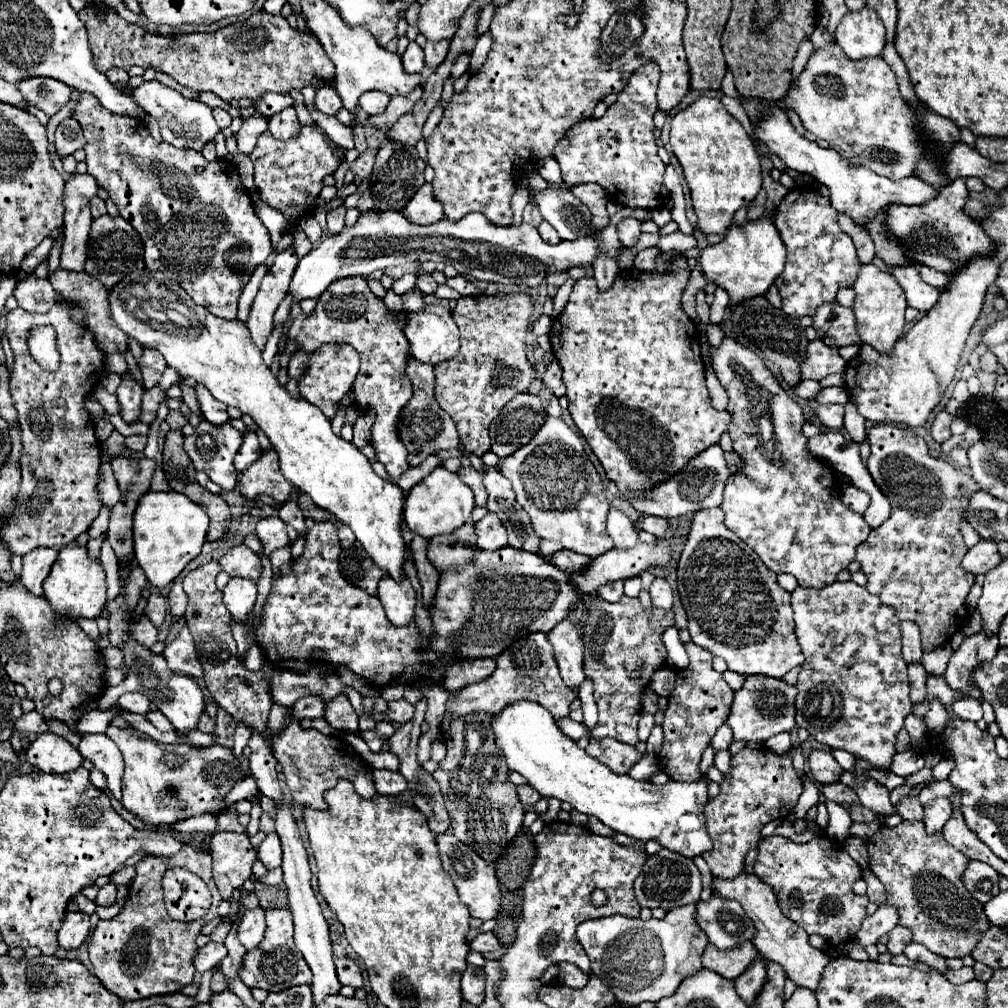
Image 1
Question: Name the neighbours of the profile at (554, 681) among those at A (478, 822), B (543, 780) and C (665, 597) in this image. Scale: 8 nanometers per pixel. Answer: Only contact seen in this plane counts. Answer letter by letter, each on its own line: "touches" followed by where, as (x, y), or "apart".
A: touches (468, 715)
B: touches (528, 699)
C: apart

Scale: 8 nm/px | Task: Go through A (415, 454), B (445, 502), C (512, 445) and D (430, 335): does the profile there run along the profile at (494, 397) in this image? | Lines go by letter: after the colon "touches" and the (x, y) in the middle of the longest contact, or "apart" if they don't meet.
A: touches (443, 408)
B: apart
C: touches (497, 415)
D: touches (459, 340)

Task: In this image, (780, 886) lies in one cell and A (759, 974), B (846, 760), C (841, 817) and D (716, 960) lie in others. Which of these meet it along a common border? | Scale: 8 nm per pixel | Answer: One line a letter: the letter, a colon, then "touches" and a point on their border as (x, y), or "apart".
A: apart
B: apart
C: touches (834, 839)
D: apart

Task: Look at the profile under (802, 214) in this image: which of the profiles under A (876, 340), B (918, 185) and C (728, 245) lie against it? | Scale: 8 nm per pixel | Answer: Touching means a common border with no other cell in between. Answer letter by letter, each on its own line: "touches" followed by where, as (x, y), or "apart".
A: touches (857, 275)
B: touches (832, 205)
C: touches (778, 231)

